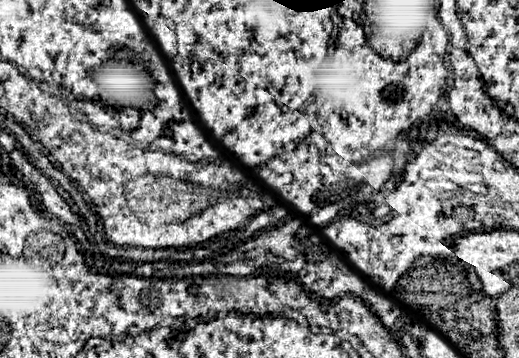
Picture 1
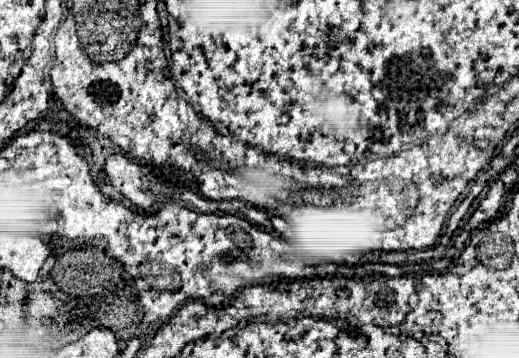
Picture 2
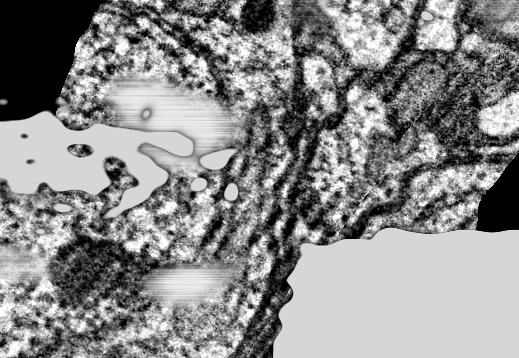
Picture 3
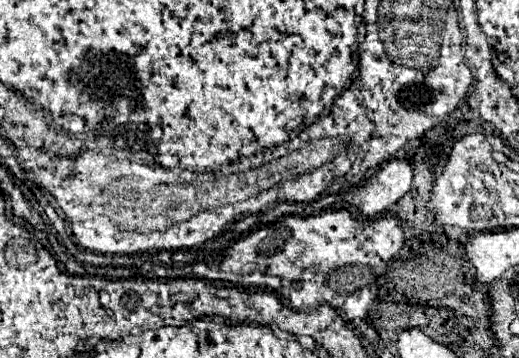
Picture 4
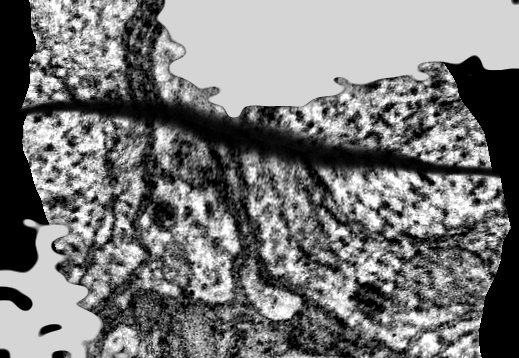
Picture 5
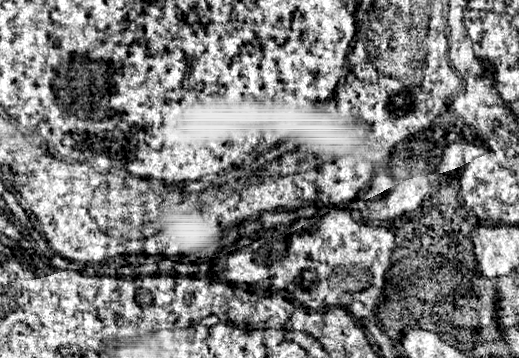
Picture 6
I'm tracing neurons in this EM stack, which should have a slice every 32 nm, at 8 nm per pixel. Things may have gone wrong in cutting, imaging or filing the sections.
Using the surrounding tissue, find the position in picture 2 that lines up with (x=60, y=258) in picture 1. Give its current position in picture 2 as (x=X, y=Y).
(x=476, y=258)

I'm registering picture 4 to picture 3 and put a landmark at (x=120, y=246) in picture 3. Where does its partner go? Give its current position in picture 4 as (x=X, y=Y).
(x=145, y=97)

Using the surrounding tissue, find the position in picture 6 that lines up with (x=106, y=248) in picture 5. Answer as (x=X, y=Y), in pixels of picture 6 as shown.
(x=330, y=343)

